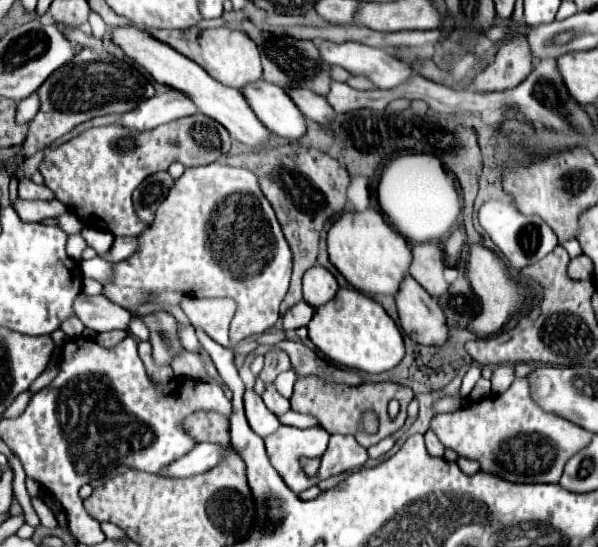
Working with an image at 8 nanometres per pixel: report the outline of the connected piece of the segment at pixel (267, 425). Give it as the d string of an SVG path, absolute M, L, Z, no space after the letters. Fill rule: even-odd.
M247 389L247 391L245 391L243 401L245 401L247 421L251 423L251 429L253 429L259 437L265 437L265 435L273 433L273 431L279 427L277 417L265 407L265 403L261 401L261 397L259 397L253 389Z

